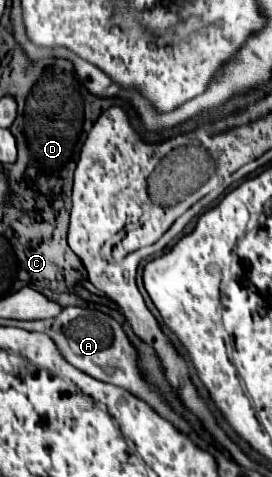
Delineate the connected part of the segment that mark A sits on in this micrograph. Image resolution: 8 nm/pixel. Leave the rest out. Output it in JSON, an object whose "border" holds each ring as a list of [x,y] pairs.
{"border":[[[64,308],[54,318],[34,320],[34,322],[18,322],[16,326],[30,330],[30,332],[48,334],[54,340],[60,354],[64,356],[64,360],[70,362],[72,366],[76,366],[78,370],[82,370],[84,374],[128,390],[136,398],[150,404],[162,418],[170,420],[174,426],[188,426],[180,416],[176,416],[172,412],[172,408],[160,398],[160,394],[144,382],[138,362],[136,362],[136,350],[128,342],[122,326],[112,316],[106,316],[106,314],[102,314],[98,310],[90,310],[90,308]]]}

